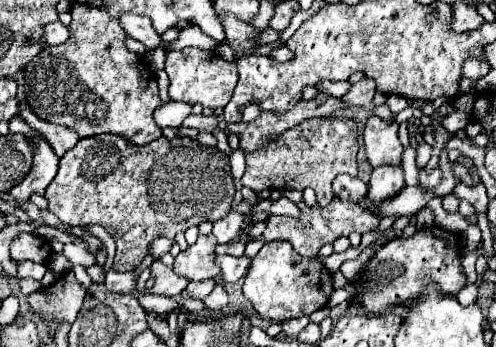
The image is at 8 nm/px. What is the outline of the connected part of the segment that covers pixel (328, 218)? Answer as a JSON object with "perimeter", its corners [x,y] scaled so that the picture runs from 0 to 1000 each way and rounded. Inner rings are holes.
{"perimeter":[[[679,565],[659,588],[659,594],[635,594],[623,599],[615,582],[599,588],[607,605],[603,628],[587,628],[587,622],[542,622],[538,634],[538,657],[530,669],[534,692],[583,692],[595,715],[599,732],[631,744],[643,732],[643,715],[651,703],[667,703],[675,697],[683,680],[704,680],[708,669],[748,669],[760,657],[764,646],[764,622],[756,622],[752,611],[728,599],[716,582],[688,582]]]}

